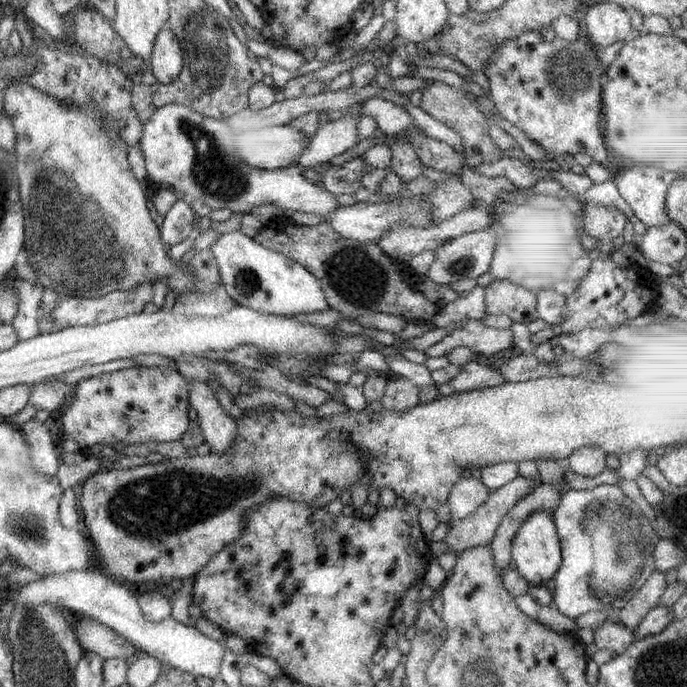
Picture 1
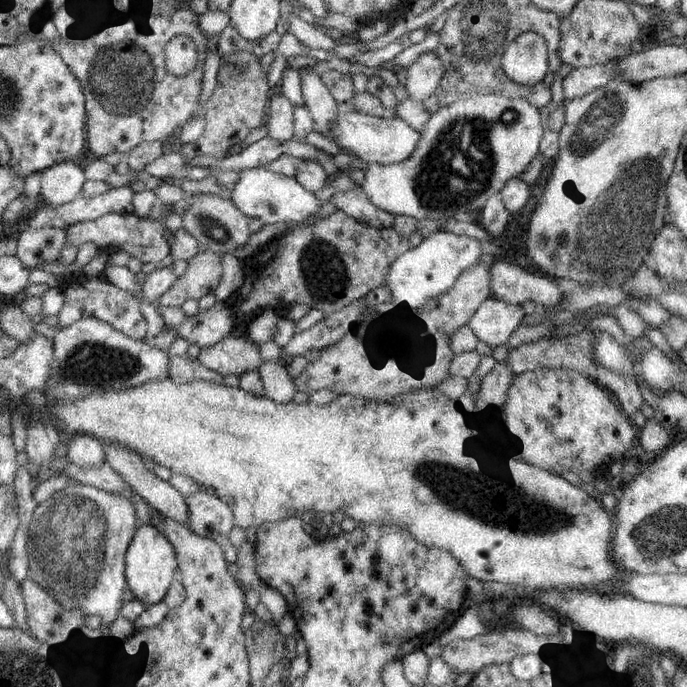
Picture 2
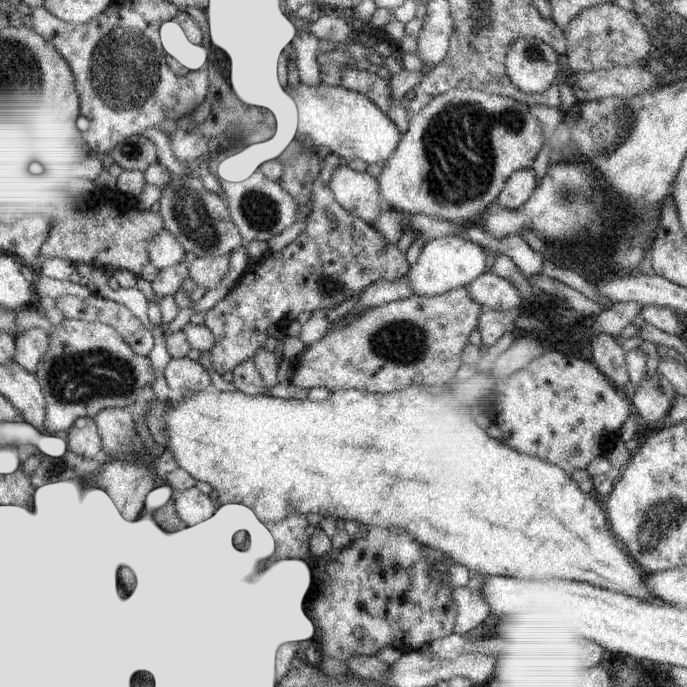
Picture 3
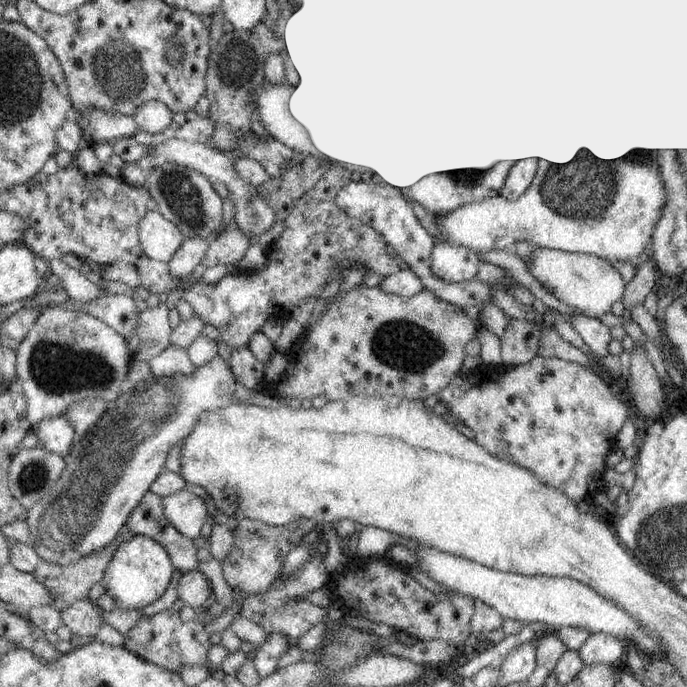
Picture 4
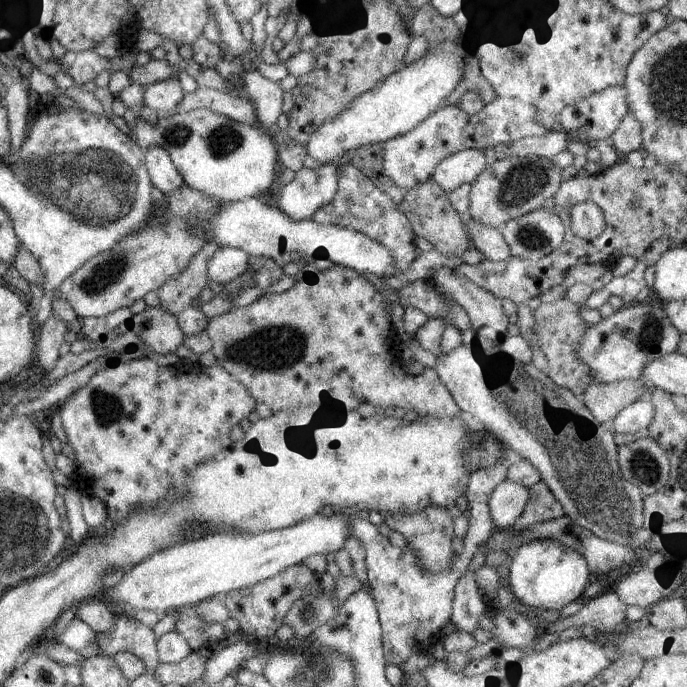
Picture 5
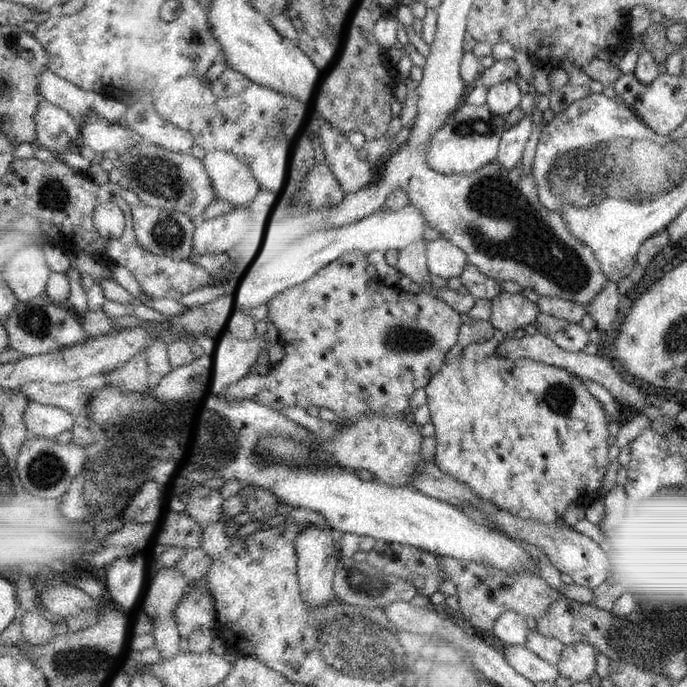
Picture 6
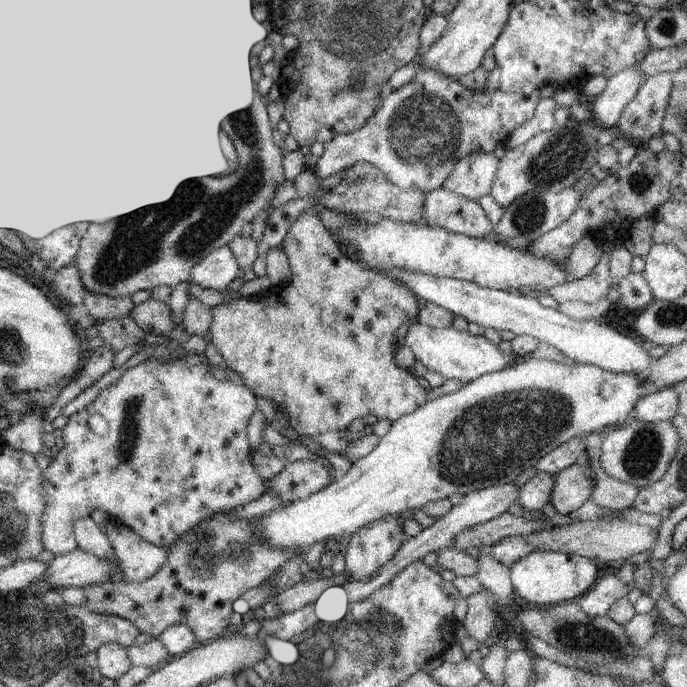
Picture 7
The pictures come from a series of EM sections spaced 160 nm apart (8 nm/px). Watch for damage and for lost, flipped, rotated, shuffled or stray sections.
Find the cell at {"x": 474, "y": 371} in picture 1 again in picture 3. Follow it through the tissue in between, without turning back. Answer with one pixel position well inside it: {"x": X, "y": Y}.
{"x": 180, "y": 375}

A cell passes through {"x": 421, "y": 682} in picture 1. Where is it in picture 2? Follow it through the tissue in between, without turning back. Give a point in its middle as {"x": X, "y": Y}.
{"x": 259, "y": 638}

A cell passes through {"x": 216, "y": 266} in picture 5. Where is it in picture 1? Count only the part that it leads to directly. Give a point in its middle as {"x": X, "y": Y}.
{"x": 254, "y": 277}

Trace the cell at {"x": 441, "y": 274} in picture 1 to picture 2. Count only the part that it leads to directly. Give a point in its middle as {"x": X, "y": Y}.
{"x": 222, "y": 229}

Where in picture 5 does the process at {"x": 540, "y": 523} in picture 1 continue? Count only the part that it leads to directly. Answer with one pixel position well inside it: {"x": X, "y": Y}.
{"x": 542, "y": 574}

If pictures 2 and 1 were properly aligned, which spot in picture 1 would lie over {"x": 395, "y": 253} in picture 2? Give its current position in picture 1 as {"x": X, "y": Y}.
{"x": 271, "y": 248}

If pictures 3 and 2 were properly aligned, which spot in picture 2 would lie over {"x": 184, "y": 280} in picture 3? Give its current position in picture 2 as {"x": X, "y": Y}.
{"x": 186, "y": 269}

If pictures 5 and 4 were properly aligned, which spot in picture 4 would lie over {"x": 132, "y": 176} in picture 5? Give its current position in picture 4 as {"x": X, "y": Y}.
{"x": 552, "y": 172}

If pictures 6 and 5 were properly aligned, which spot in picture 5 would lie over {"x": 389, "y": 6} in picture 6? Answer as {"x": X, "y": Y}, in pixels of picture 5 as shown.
{"x": 290, "y": 16}

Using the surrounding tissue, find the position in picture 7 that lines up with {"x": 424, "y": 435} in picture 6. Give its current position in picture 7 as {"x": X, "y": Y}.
{"x": 260, "y": 448}

